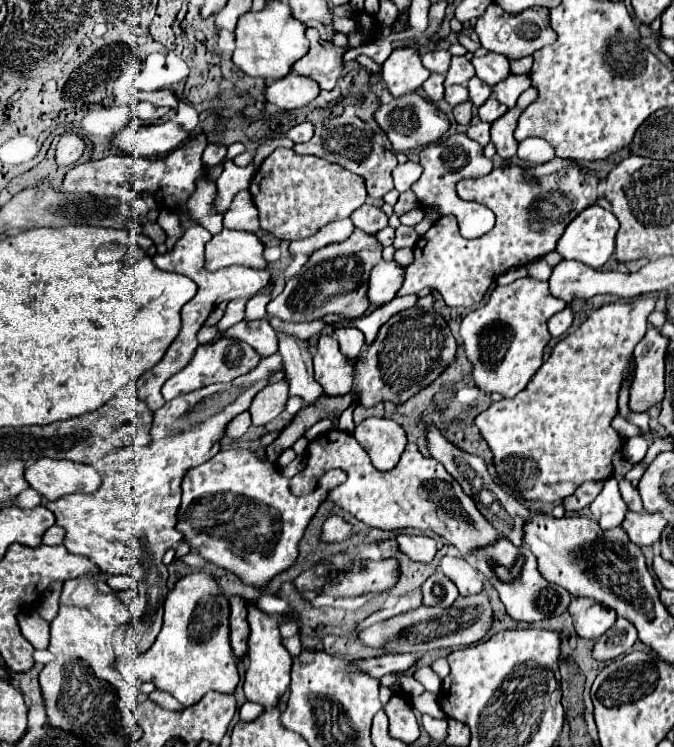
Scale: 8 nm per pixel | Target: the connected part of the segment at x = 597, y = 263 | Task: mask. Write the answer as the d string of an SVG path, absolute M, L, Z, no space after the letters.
M600 205L588 207L584 209L564 231L564 235L558 241L556 251L564 257L564 259L572 259L572 261L580 261L592 269L602 267L614 253L614 237L618 231L618 219L614 217L612 211L602 209Z

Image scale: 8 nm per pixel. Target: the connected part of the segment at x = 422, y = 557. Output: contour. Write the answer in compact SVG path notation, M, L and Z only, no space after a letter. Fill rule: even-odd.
M398 535L398 547L416 563L430 563L436 555L436 541L428 535Z

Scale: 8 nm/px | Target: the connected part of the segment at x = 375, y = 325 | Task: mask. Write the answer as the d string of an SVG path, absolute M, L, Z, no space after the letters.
M416 295L396 297L396 299L392 299L390 303L378 307L378 309L372 309L372 311L366 313L362 319L352 321L352 325L364 333L366 345L370 345L370 343L376 339L382 323L386 323L386 321L388 321L392 315L396 315L398 311L404 311L404 309L408 309L408 307L414 307L414 305L416 305L416 299L418 299Z

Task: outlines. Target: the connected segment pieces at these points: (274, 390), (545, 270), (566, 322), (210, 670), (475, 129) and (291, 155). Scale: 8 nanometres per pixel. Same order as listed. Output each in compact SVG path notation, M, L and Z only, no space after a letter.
M285 378L269 384L266 389L262 389L262 393L254 399L250 407L252 423L266 425L268 421L278 417L285 409L288 398L288 384Z
M538 259L538 261L534 261L534 263L526 265L526 267L528 267L530 277L536 277L536 279L540 279L540 281L550 279L550 271L552 271L552 267L550 267L544 259Z
M566 307L564 311L552 315L548 319L548 331L550 331L550 335L552 337L562 337L568 331L568 327L572 325L572 321L574 321L574 311L570 307Z
M206 571L184 575L174 583L174 589L168 591L164 603L164 627L154 641L154 645L138 659L138 677L142 681L152 681L158 689L168 691L174 699L178 699L184 707L198 703L208 691L218 693L234 693L240 675L236 667L236 655L230 647L230 601L220 591L220 585L214 575Z
M476 123L476 125L470 125L468 127L468 137L470 139L476 139L480 145L484 145L486 147L486 143L490 141L490 123Z
M276 149L262 161L250 181L252 201L260 211L260 227L278 239L306 239L324 225L346 219L366 201L364 179L344 167L316 155L298 155L292 149Z

